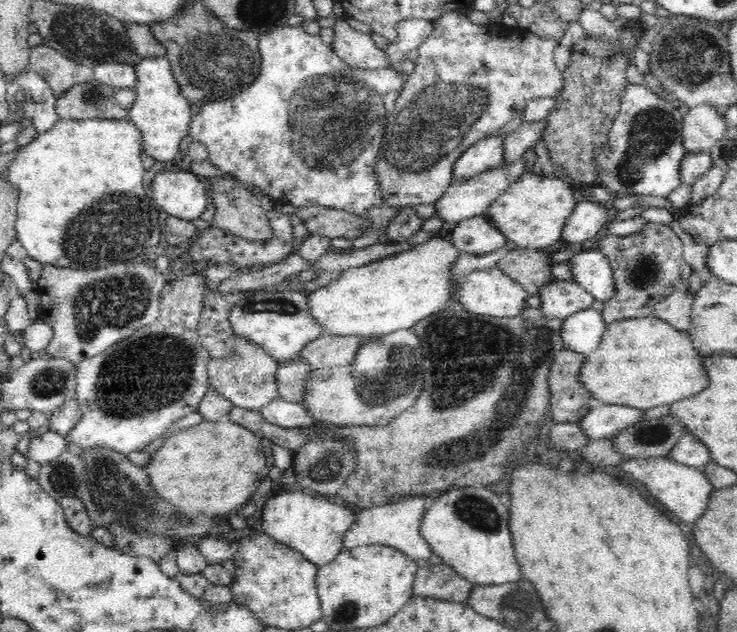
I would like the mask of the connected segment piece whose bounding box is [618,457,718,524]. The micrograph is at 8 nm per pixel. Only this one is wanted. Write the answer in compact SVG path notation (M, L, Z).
M672 457L636 458L618 465L626 475L641 481L654 498L671 510L684 523L696 523L706 515L716 494L716 484L710 480L708 473L701 467L680 463Z

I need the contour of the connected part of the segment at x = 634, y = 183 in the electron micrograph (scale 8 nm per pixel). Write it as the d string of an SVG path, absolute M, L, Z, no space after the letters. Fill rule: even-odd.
M642 85L629 87L623 102L620 115L610 132L612 150L606 151L599 159L603 176L598 184L615 190L618 196L652 194L667 197L684 183L682 164L689 154L682 128L685 114Z

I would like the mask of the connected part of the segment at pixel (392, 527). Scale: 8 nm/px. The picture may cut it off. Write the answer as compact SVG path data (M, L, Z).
M428 494L405 495L399 502L388 502L377 507L362 509L357 514L356 522L352 524L347 535L344 536L344 548L372 543L391 544L404 550L418 562L426 563L435 552L430 542L422 535L422 525L428 508L436 500L437 498L432 498Z

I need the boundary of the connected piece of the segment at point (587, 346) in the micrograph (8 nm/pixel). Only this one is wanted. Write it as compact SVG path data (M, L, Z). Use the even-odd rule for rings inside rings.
M589 308L564 319L562 337L568 349L589 355L600 346L607 326L602 311Z

